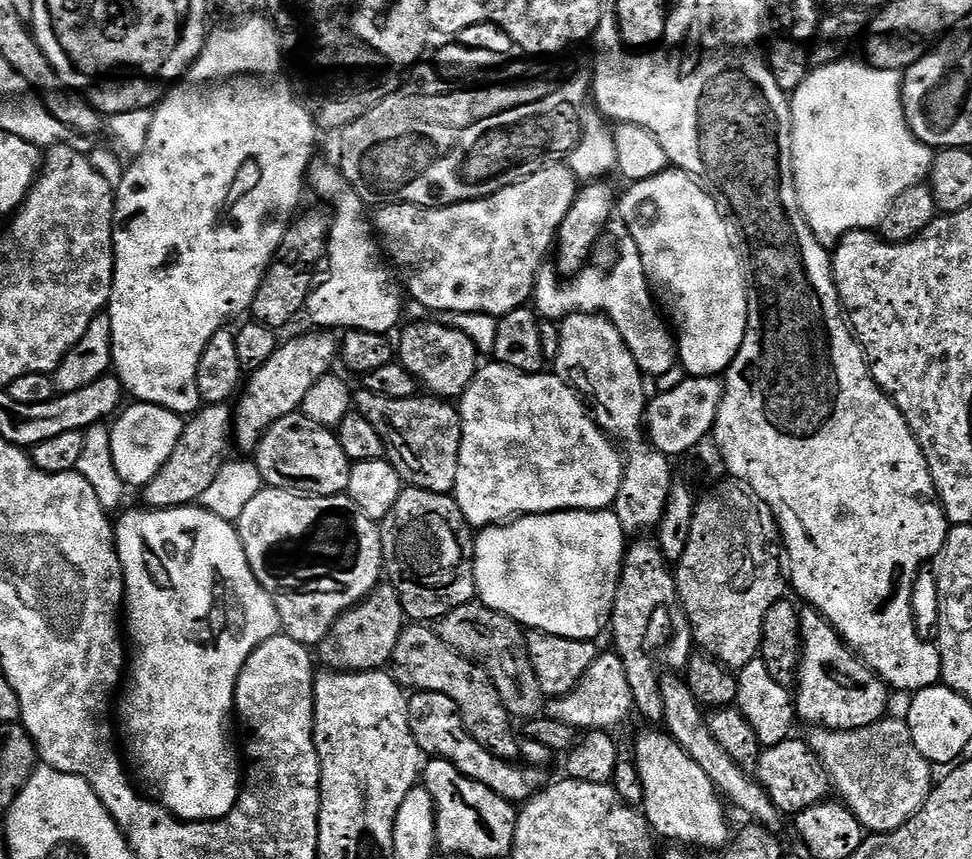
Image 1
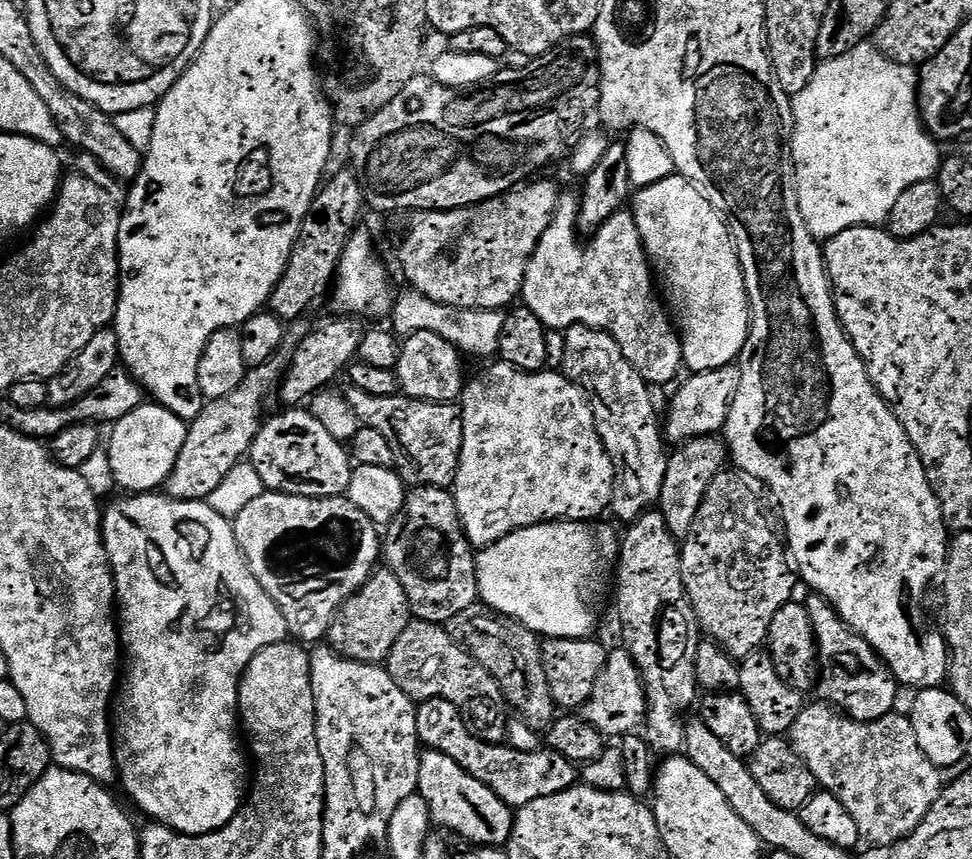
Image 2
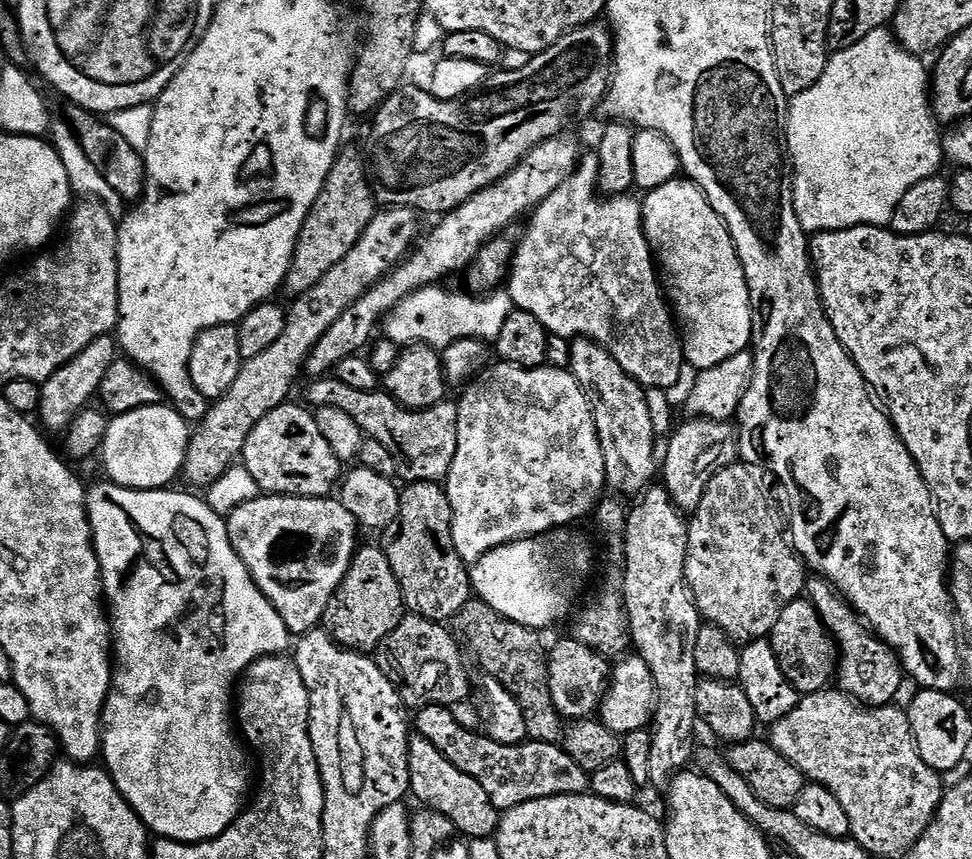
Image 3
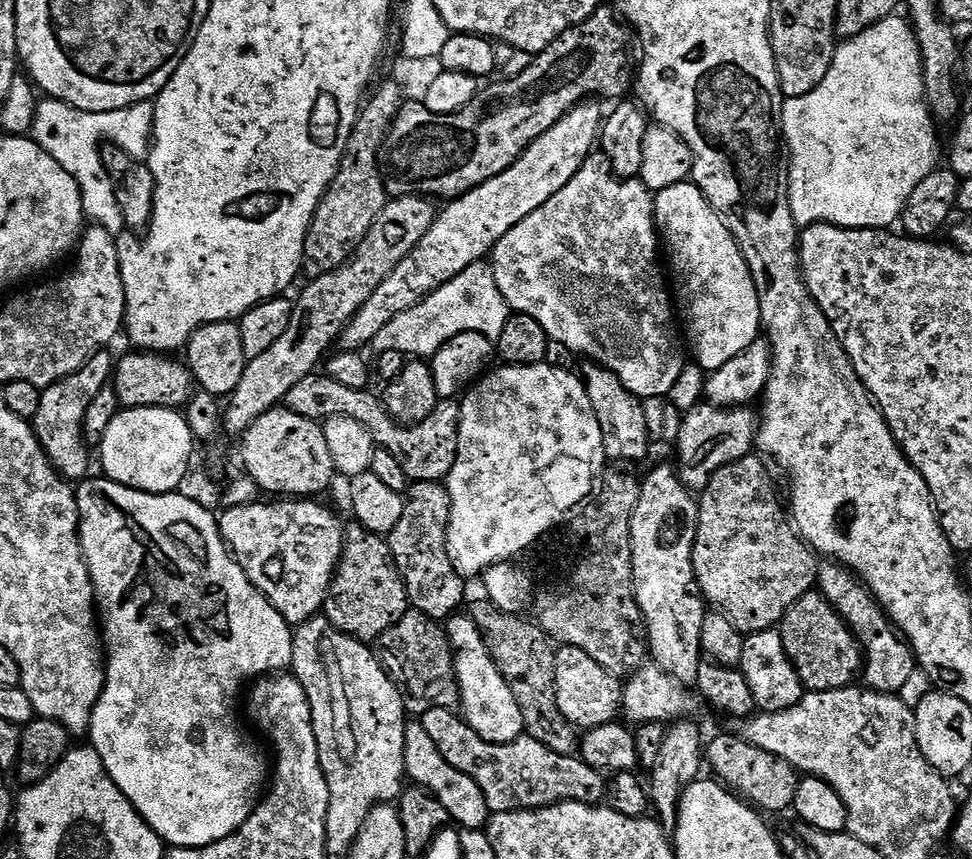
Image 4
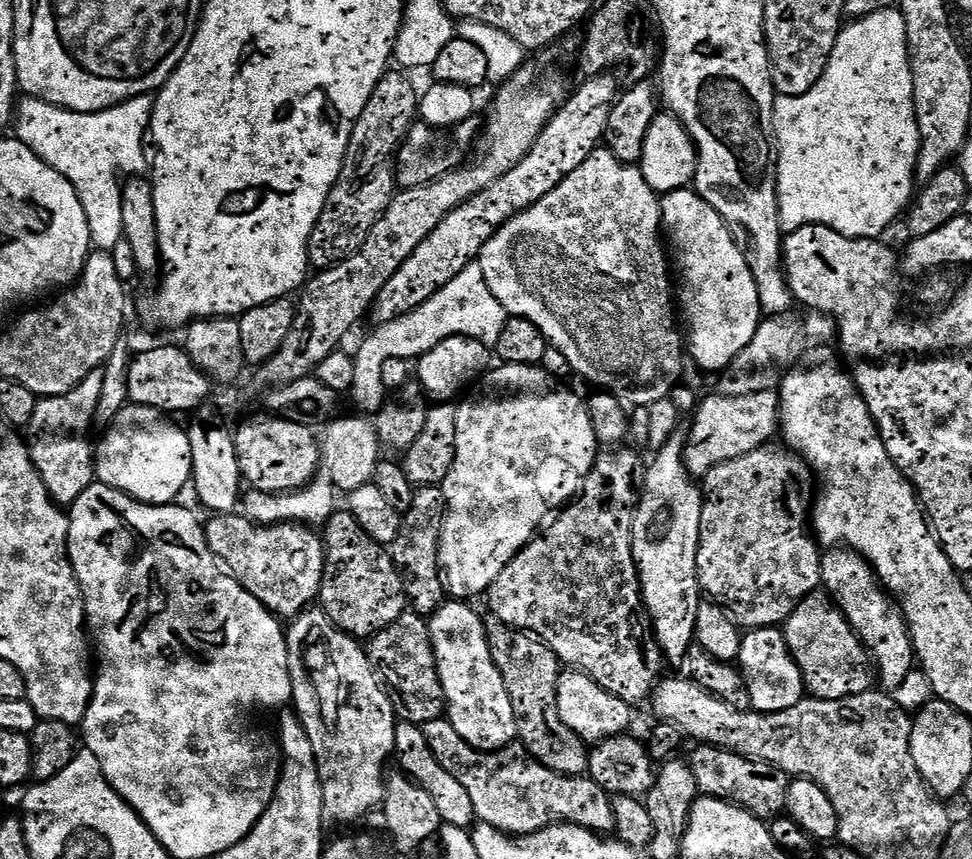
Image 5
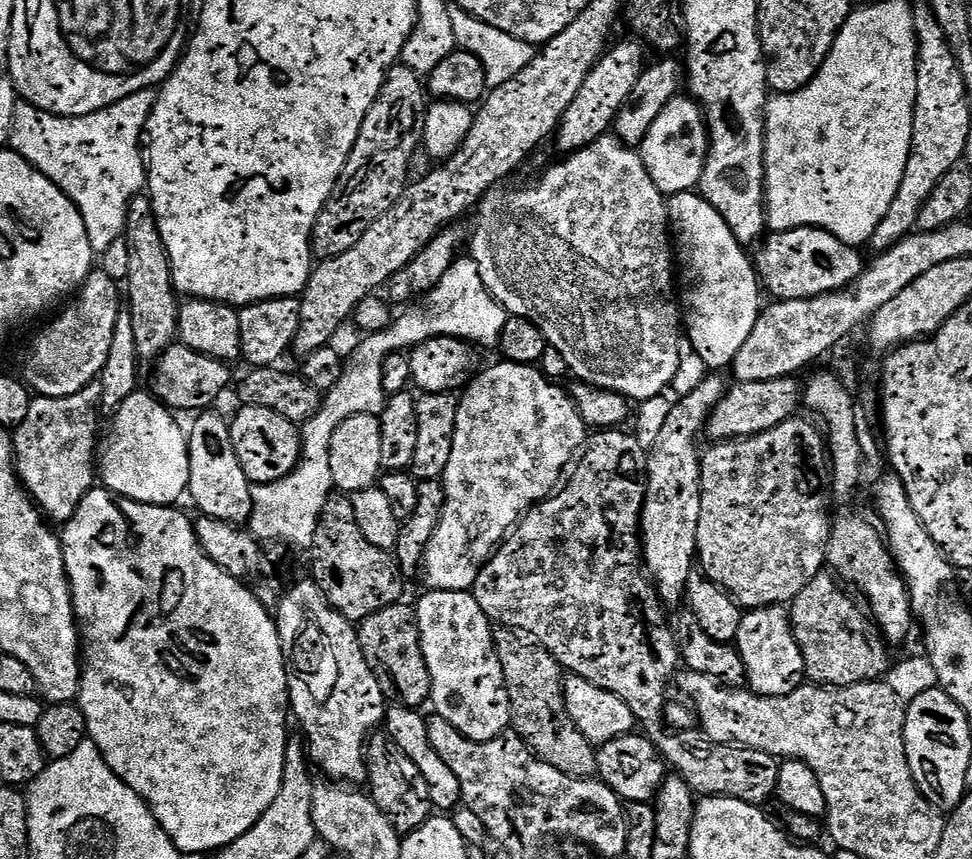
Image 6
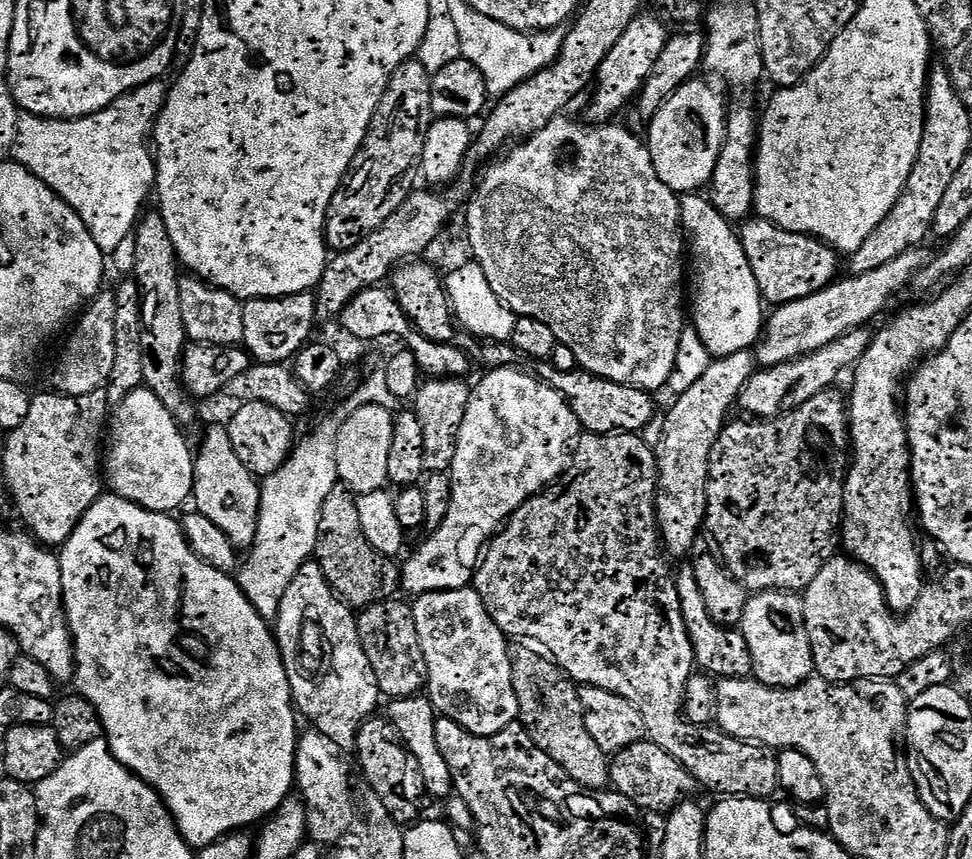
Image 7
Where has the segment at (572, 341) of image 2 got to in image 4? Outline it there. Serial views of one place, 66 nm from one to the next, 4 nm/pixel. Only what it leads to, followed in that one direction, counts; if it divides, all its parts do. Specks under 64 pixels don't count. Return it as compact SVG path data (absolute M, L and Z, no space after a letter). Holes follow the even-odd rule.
M585 363L582 379L588 391L590 406L594 406L594 414L598 418L598 426L602 426L602 442L604 455L612 460L640 460L650 449L647 436L646 419L643 418L641 401L610 370L601 364Z

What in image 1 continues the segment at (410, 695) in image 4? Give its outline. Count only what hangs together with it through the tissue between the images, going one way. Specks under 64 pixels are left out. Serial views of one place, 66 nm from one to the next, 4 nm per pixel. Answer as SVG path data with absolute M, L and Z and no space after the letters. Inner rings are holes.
M420 622L409 623L398 638L398 646L394 646L390 672L401 685L409 689L446 694L446 698L450 698L454 706L458 706L470 738L474 738L478 746L490 750L490 754L494 754L499 760L516 762L521 759L521 737L518 732L516 736L512 729L514 717L506 710L506 706L502 706L502 698L498 698L494 682L490 682L486 670L479 668L473 660L467 660L462 654L450 650L450 646L442 642L435 627L425 626Z

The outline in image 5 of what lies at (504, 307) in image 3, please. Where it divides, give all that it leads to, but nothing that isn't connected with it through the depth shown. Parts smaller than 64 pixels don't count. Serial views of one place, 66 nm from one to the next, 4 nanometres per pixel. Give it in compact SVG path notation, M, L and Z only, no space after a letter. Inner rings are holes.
M473 262L462 270L446 286L422 304L391 322L375 325L372 332L363 340L354 352L354 384L350 393L364 408L375 409L386 399L385 389L380 386L380 371L390 358L402 357L418 360L430 352L442 340L450 336L469 336L489 346L498 342L498 334L502 334L502 326L508 321L502 302L494 298L490 286L486 286L486 274L482 274L482 266Z

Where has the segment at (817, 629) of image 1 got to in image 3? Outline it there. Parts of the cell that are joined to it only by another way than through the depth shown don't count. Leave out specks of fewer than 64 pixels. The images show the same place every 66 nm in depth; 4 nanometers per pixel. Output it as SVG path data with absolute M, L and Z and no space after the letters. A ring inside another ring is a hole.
M813 575L804 585L803 595L818 610L818 618L838 645L838 688L845 696L870 708L883 708L893 703L898 686L906 673L900 657L879 636L873 634L852 605L823 576Z

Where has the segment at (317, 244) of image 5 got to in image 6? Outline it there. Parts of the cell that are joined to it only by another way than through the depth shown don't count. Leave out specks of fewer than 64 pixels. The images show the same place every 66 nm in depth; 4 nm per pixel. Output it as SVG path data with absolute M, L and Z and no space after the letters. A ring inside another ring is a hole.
M402 62L393 64L386 74L382 90L370 106L366 118L362 122L362 130L354 142L352 152L348 156L348 165L344 167L344 172L336 184L336 191L326 202L326 206L318 214L316 224L312 228L312 254L317 261L338 258L338 254L346 254L382 214L386 214L398 202L398 198L403 194L405 188L410 183L408 176L408 163L412 160L416 148L421 147L424 138L424 115L428 113L429 101L426 97L426 84L421 73L410 70Z

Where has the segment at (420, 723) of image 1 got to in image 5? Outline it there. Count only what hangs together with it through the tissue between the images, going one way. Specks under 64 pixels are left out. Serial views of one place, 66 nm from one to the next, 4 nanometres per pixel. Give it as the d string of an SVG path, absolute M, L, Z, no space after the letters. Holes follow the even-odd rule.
M436 718L425 719L422 724L426 742L438 758L438 762L442 762L442 766L452 771L454 778L458 778L458 782L466 786L466 792L470 794L470 800L474 802L477 821L492 823L507 834L535 832L553 822L573 822L606 834L613 831L616 818L612 812L609 793L605 792L601 784L597 784L587 775L568 776L562 772L556 772L553 768L547 768L523 746L509 746L498 748L495 752L483 752L480 748L467 744L462 734L458 734L458 730L447 718L432 719Z

